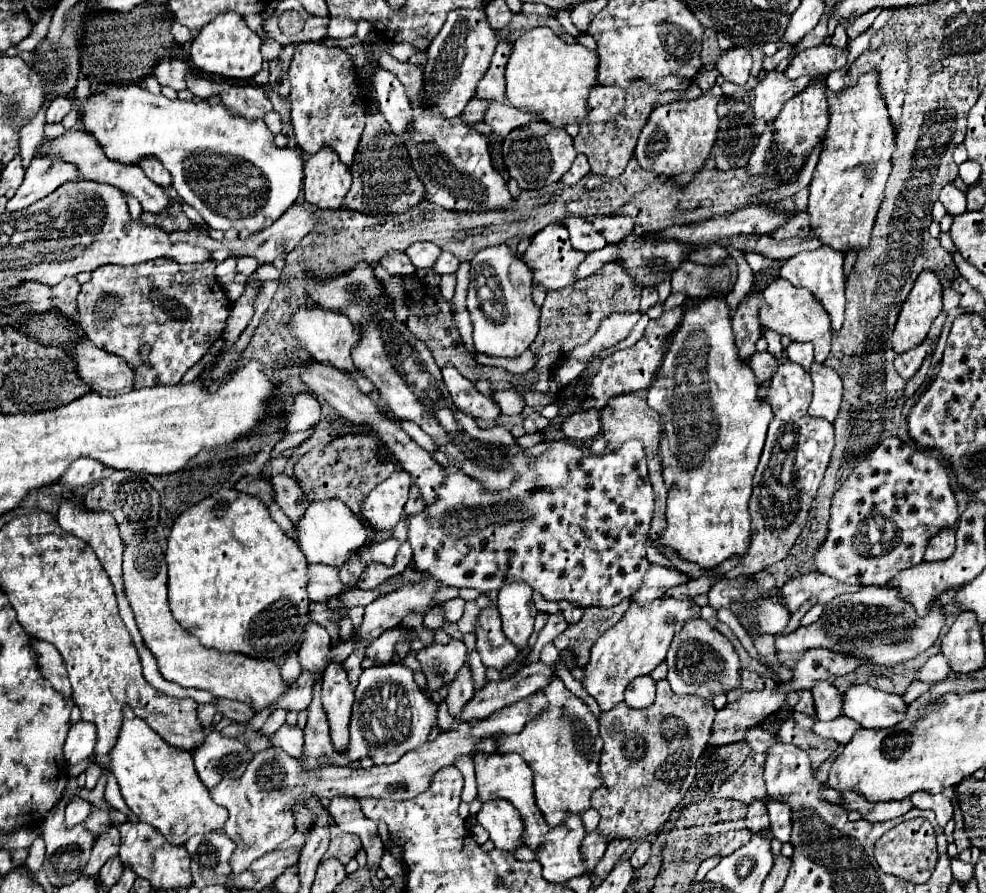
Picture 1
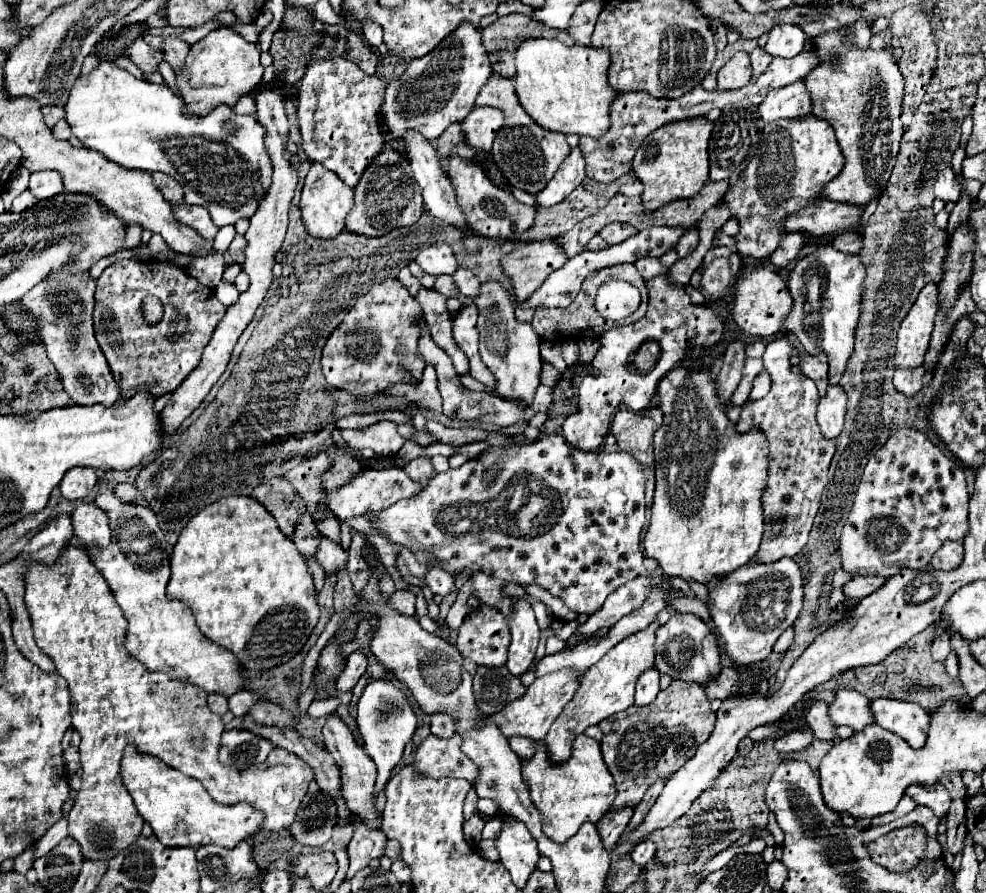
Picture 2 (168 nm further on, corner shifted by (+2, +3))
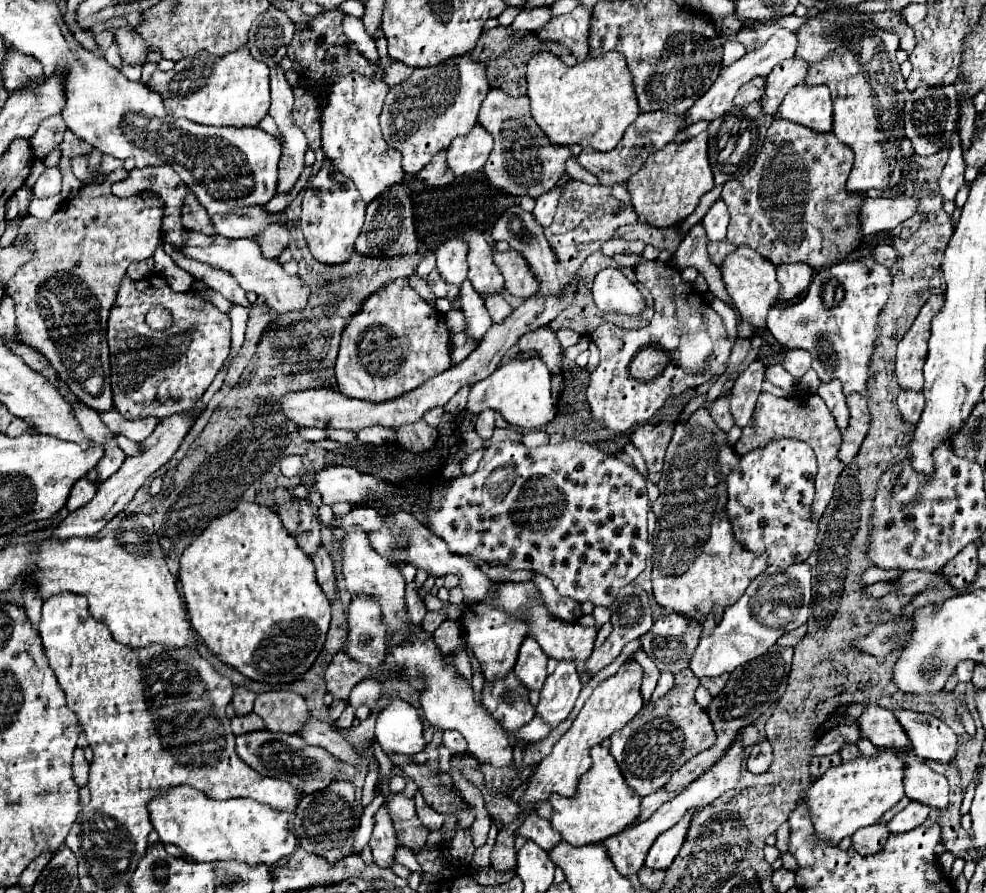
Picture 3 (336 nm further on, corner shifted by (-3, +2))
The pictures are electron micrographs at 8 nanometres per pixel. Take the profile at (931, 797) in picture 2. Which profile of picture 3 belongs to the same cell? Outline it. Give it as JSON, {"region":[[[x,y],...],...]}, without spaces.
{"region":[[[912,753],[906,757],[906,777],[904,777],[906,797],[918,801],[928,807],[946,809],[948,805],[948,781],[946,777],[928,769],[926,761],[914,757]]]}

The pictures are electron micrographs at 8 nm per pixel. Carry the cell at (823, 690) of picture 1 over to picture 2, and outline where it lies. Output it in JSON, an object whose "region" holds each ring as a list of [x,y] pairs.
{"region":[[[839,690],[835,692],[837,698],[829,704],[829,718],[837,726],[849,726],[855,732],[861,732],[865,726],[873,724],[873,712],[869,708],[869,700],[853,690]]]}

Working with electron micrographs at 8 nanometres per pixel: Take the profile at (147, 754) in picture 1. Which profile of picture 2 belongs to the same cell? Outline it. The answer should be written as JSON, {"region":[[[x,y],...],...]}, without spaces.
{"region":[[[133,744],[125,748],[121,772],[137,812],[153,828],[153,834],[165,846],[199,848],[205,844],[217,844],[223,848],[235,848],[241,840],[255,836],[265,820],[263,812],[247,802],[231,806],[213,802],[201,782],[187,778],[183,772],[175,772],[167,764],[161,764],[157,758],[139,754]]]}

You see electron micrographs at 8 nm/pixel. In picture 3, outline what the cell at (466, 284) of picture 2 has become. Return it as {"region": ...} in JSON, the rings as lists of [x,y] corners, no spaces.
{"region":[[[488,293],[484,297],[484,305],[486,305],[486,309],[488,309],[488,313],[490,313],[494,323],[502,323],[510,315],[510,311],[512,311],[510,305],[498,293]]]}

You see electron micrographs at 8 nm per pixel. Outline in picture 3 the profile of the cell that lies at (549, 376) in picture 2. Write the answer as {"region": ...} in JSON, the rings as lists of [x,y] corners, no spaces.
{"region":[[[548,325],[540,327],[538,331],[534,329],[530,333],[524,333],[518,341],[518,347],[520,351],[536,349],[544,357],[550,373],[562,373],[562,347]]]}

